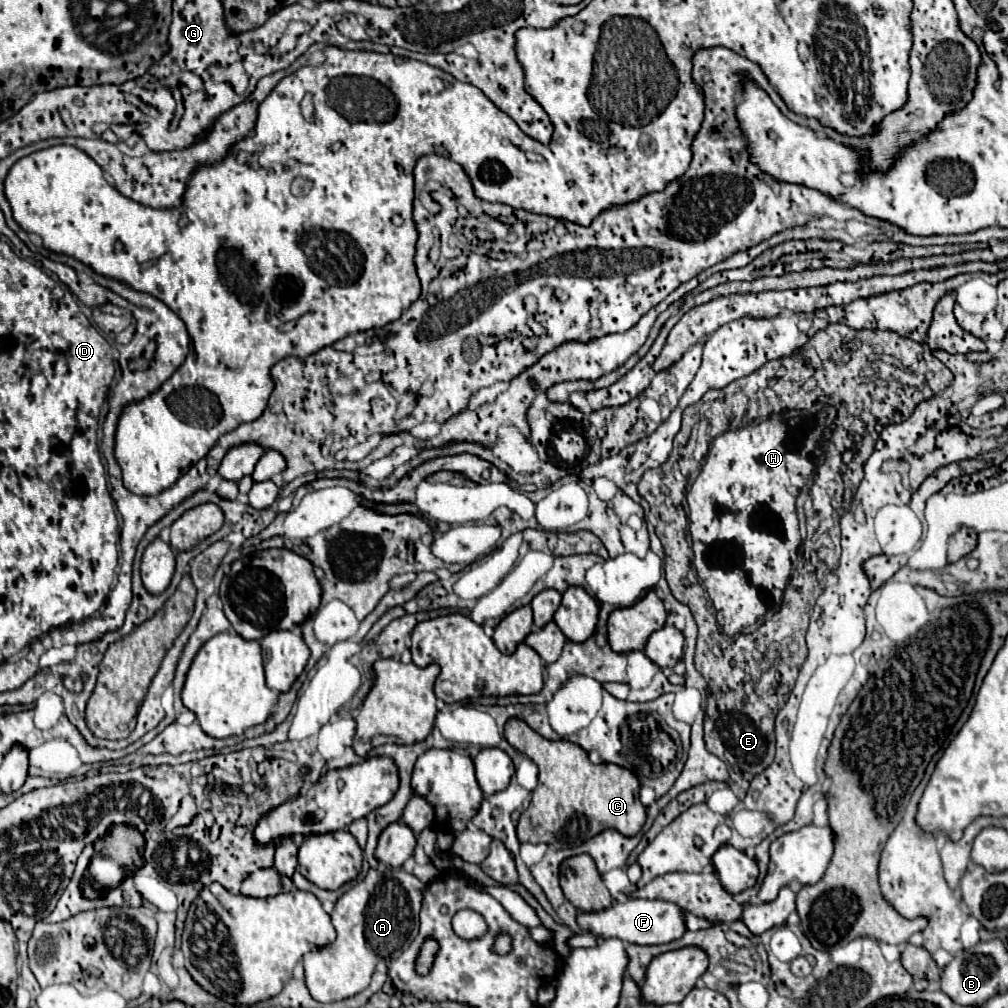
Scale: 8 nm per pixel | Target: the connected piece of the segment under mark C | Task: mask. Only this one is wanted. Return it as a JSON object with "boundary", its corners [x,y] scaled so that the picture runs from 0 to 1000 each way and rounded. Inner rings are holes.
{"boundary":[[[506,713],[500,721],[502,735],[516,747],[524,749],[534,761],[534,779],[528,785],[524,803],[516,809],[512,828],[524,836],[552,838],[554,842],[573,840],[599,822],[611,822],[619,830],[629,830],[641,814],[641,803],[633,793],[635,777],[631,769],[613,759],[589,759],[583,747],[565,735],[544,735],[534,731],[518,713]],[[569,809],[569,838],[567,838]]]}

